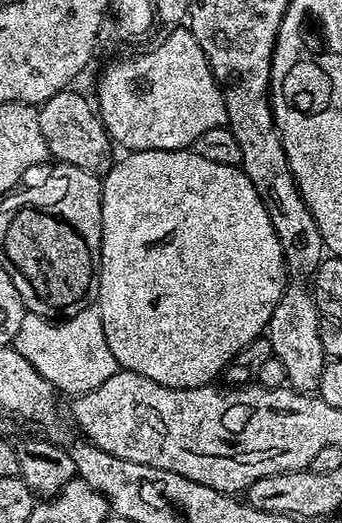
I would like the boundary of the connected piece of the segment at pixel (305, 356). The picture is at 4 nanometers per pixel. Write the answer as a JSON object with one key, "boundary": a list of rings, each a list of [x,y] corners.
{"boundary":[[[285,287],[278,306],[274,306],[274,314],[270,318],[266,329],[266,335],[272,355],[282,362],[288,379],[287,387],[295,392],[315,393],[320,387],[322,370],[326,363],[326,357],[322,350],[322,341],[318,339],[318,326],[322,319],[322,313],[317,305],[316,297],[311,291],[304,288]]]}

